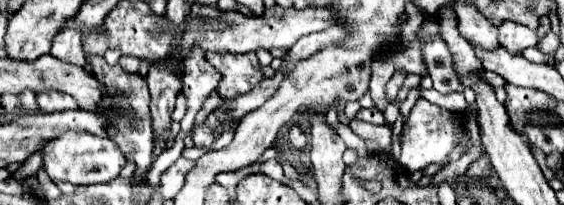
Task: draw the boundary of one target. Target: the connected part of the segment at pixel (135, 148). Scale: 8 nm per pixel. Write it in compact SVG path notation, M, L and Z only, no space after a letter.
M87 37L85 41L85 53L89 63L93 65L93 75L105 83L113 93L117 93L119 101L119 111L121 117L107 117L107 121L113 125L113 129L109 129L109 137L119 145L119 149L123 151L123 155L131 157L137 163L137 171L135 171L135 181L141 181L145 177L145 173L151 167L151 151L153 151L153 129L151 129L151 117L149 117L149 89L145 85L145 79L141 79L139 75L129 75L119 67L109 67L103 59L101 53L105 53L107 49L107 37Z

